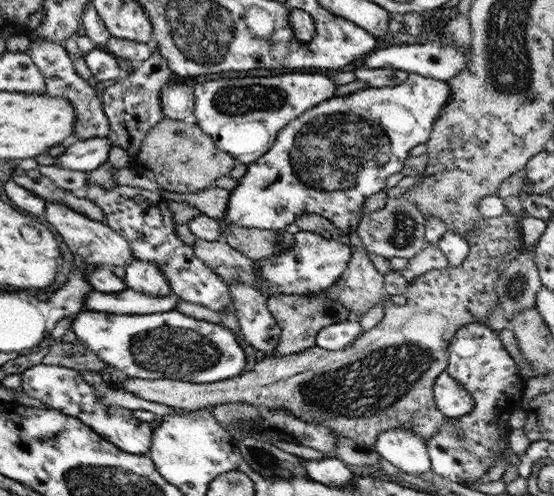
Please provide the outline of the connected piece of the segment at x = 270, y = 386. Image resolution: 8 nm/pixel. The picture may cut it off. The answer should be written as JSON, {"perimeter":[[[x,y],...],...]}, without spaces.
{"perimeter":[[[520,210],[520,215],[518,218],[505,212],[497,217],[485,217],[477,221],[475,229],[468,233],[468,254],[461,264],[428,270],[414,278],[408,283],[403,294],[406,303],[397,306],[390,300],[385,301],[382,304],[382,319],[368,331],[363,331],[356,341],[352,342],[353,346],[345,350],[326,350],[313,346],[297,354],[269,356],[255,363],[250,370],[241,371],[236,377],[203,385],[171,379],[145,380],[128,377],[123,383],[113,386],[131,392],[147,402],[157,402],[185,411],[205,409],[209,404],[217,406],[225,402],[253,404],[261,411],[284,410],[305,422],[326,426],[340,438],[351,438],[357,442],[357,446],[373,448],[379,433],[401,427],[412,430],[426,442],[437,434],[444,424],[450,422],[450,417],[437,410],[432,397],[434,380],[447,367],[448,342],[461,325],[485,323],[487,315],[496,307],[498,300],[495,296],[494,282],[507,264],[516,258],[523,246],[518,229],[521,219],[526,217],[527,213]]]}

